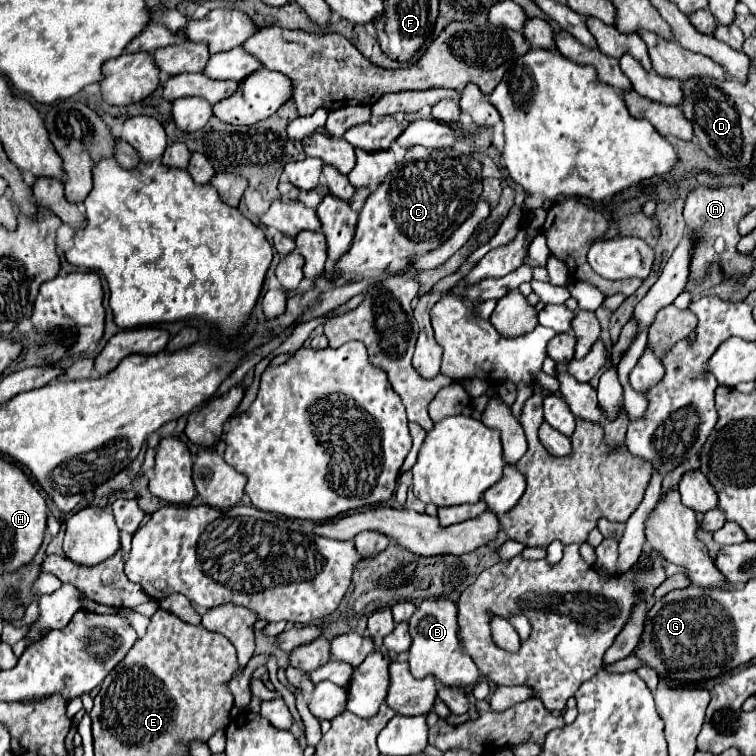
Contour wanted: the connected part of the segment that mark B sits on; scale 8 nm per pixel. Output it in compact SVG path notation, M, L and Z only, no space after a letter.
M424 600L414 616L410 618L410 670L416 678L424 678L428 674L436 674L436 678L446 684L462 684L472 686L478 682L480 672L474 660L462 652L460 638L458 638L458 606L454 600Z

